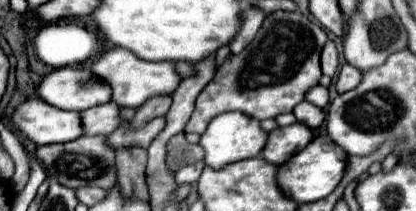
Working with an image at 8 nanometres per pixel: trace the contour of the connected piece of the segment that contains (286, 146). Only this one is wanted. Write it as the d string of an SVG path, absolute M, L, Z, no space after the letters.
M294 123L288 127L278 127L270 133L268 145L262 157L274 165L286 163L294 153L302 151L314 137L314 131L304 123Z

